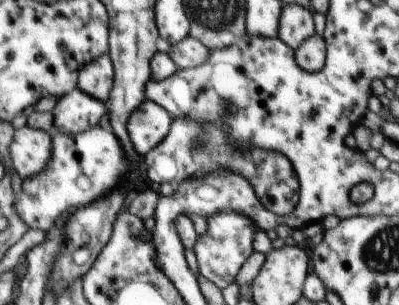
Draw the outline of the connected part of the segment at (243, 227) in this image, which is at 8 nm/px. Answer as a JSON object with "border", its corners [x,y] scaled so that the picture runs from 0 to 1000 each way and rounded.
{"border":[[[594,692],[539,698],[539,708],[519,711],[519,757],[496,774],[486,803],[501,898],[539,928],[549,948],[564,948],[569,934],[589,925],[589,905],[619,843],[634,826],[634,784],[649,744],[639,731]]]}

